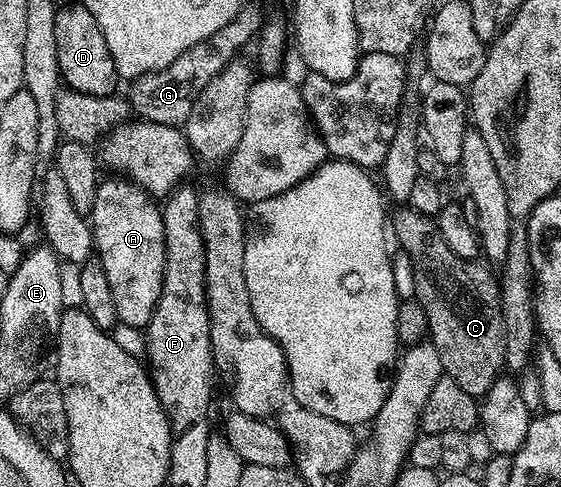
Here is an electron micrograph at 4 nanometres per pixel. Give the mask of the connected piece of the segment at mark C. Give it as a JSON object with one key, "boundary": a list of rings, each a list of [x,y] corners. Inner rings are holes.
{"boundary":[[[402,209],[392,219],[392,235],[398,238],[397,246],[406,252],[412,261],[412,273],[416,277],[414,298],[424,309],[428,317],[428,339],[434,344],[440,355],[445,378],[456,381],[464,393],[475,397],[485,397],[488,389],[504,371],[504,325],[502,324],[502,302],[500,301],[500,283],[489,271],[489,266],[481,267],[481,262],[462,259],[442,240],[438,224],[429,215],[422,215],[413,209]]]}

